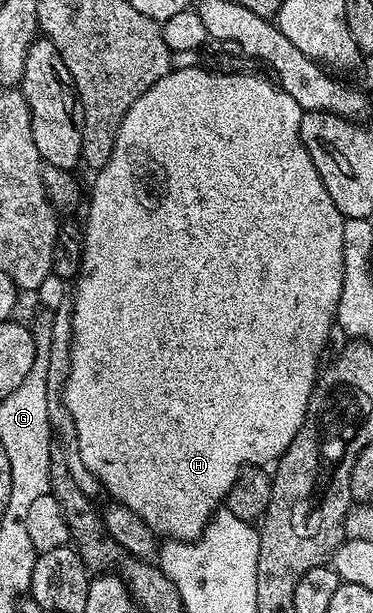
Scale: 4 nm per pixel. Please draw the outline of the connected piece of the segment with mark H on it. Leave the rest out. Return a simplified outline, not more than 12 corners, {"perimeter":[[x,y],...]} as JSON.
{"perimeter":[[171,69],[95,171],[63,404],[193,542],[304,423],[300,105]]}

